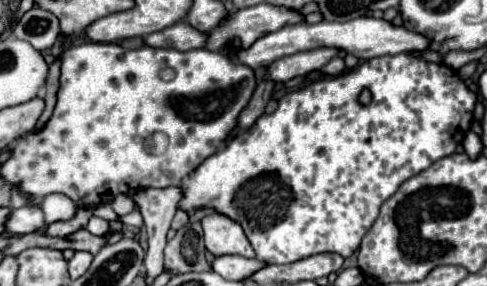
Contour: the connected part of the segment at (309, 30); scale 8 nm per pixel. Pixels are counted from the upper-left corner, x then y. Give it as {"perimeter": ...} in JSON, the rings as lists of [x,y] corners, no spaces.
{"perimeter":[[[355,18],[349,20],[347,24],[331,24],[331,22],[319,22],[319,24],[291,24],[283,26],[277,32],[271,32],[271,36],[263,36],[263,40],[257,40],[247,52],[239,52],[239,62],[243,62],[249,68],[259,68],[267,66],[277,58],[291,56],[297,52],[313,50],[313,48],[337,48],[345,50],[347,54],[357,56],[359,60],[369,60],[375,56],[385,56],[385,54],[399,54],[399,52],[413,52],[413,50],[427,50],[427,40],[415,32],[407,32],[403,26],[395,28],[387,20],[377,20],[377,18]]]}

